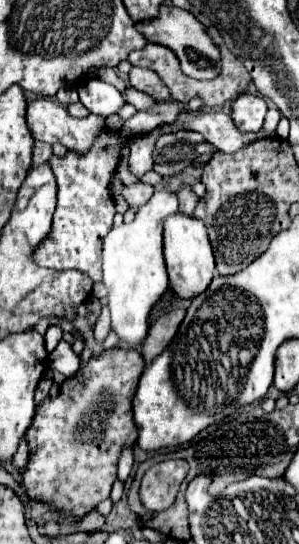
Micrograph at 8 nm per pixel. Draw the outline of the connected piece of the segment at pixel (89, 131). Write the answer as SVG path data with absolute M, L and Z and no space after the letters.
M38 98L38 100L30 102L26 122L28 122L28 128L32 130L32 136L36 140L42 140L42 142L48 142L48 144L62 144L74 154L86 154L104 128L102 116L90 114L86 118L74 118L74 116L68 114L66 108L60 106L60 102L52 100L52 98Z

